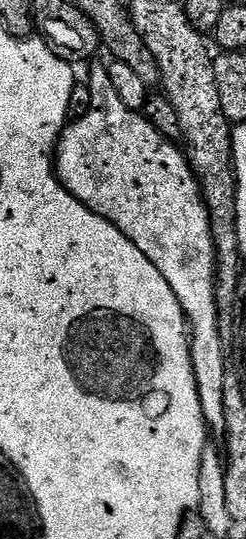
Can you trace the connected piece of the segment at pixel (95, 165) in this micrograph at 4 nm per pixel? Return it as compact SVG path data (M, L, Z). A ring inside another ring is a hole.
M104 65L88 67L89 70L89 102L93 107L82 118L74 117L62 130L57 140L55 151L55 169L57 177L88 210L95 212L103 220L107 220L159 272L163 272L163 280L171 284L171 292L175 292L177 303L185 313L189 331L189 355L193 365L193 375L197 381L197 395L201 411L205 417L205 425L210 435L224 435L225 432L225 348L221 344L221 334L217 331L217 288L215 285L215 251L213 249L213 233L209 228L209 210L201 199L201 185L189 167L189 159L185 157L182 147L165 138L152 126L144 113L129 110L123 100L119 100L119 92L115 92L115 84L111 84L111 76Z

